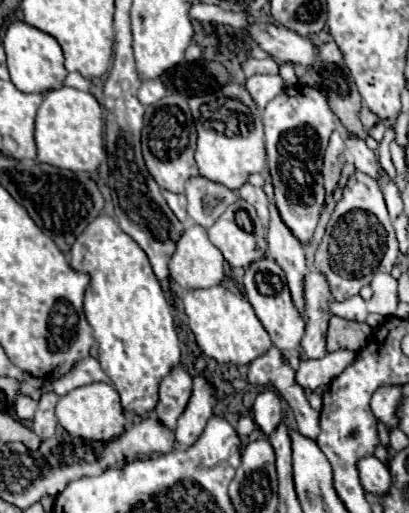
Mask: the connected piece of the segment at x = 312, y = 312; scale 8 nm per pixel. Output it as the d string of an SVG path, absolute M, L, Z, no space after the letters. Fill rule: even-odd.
M310 270L304 276L306 334L298 348L298 356L304 360L316 360L326 354L326 330L330 318L328 300L332 300L332 294L324 276Z

